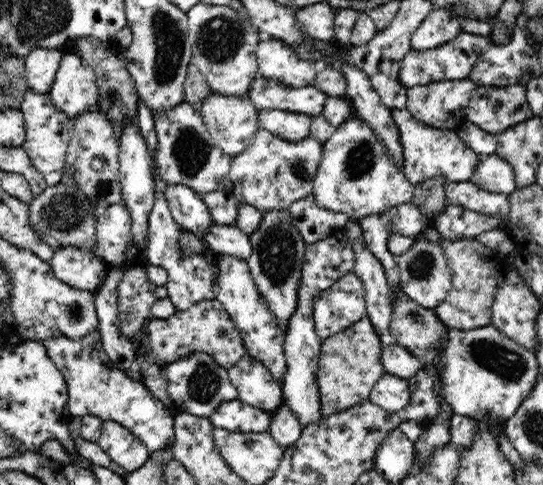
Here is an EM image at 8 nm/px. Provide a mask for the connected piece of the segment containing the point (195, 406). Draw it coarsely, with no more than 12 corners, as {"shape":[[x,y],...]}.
{"shape":[[199,350],[168,363],[176,411],[209,417],[237,388]]}

